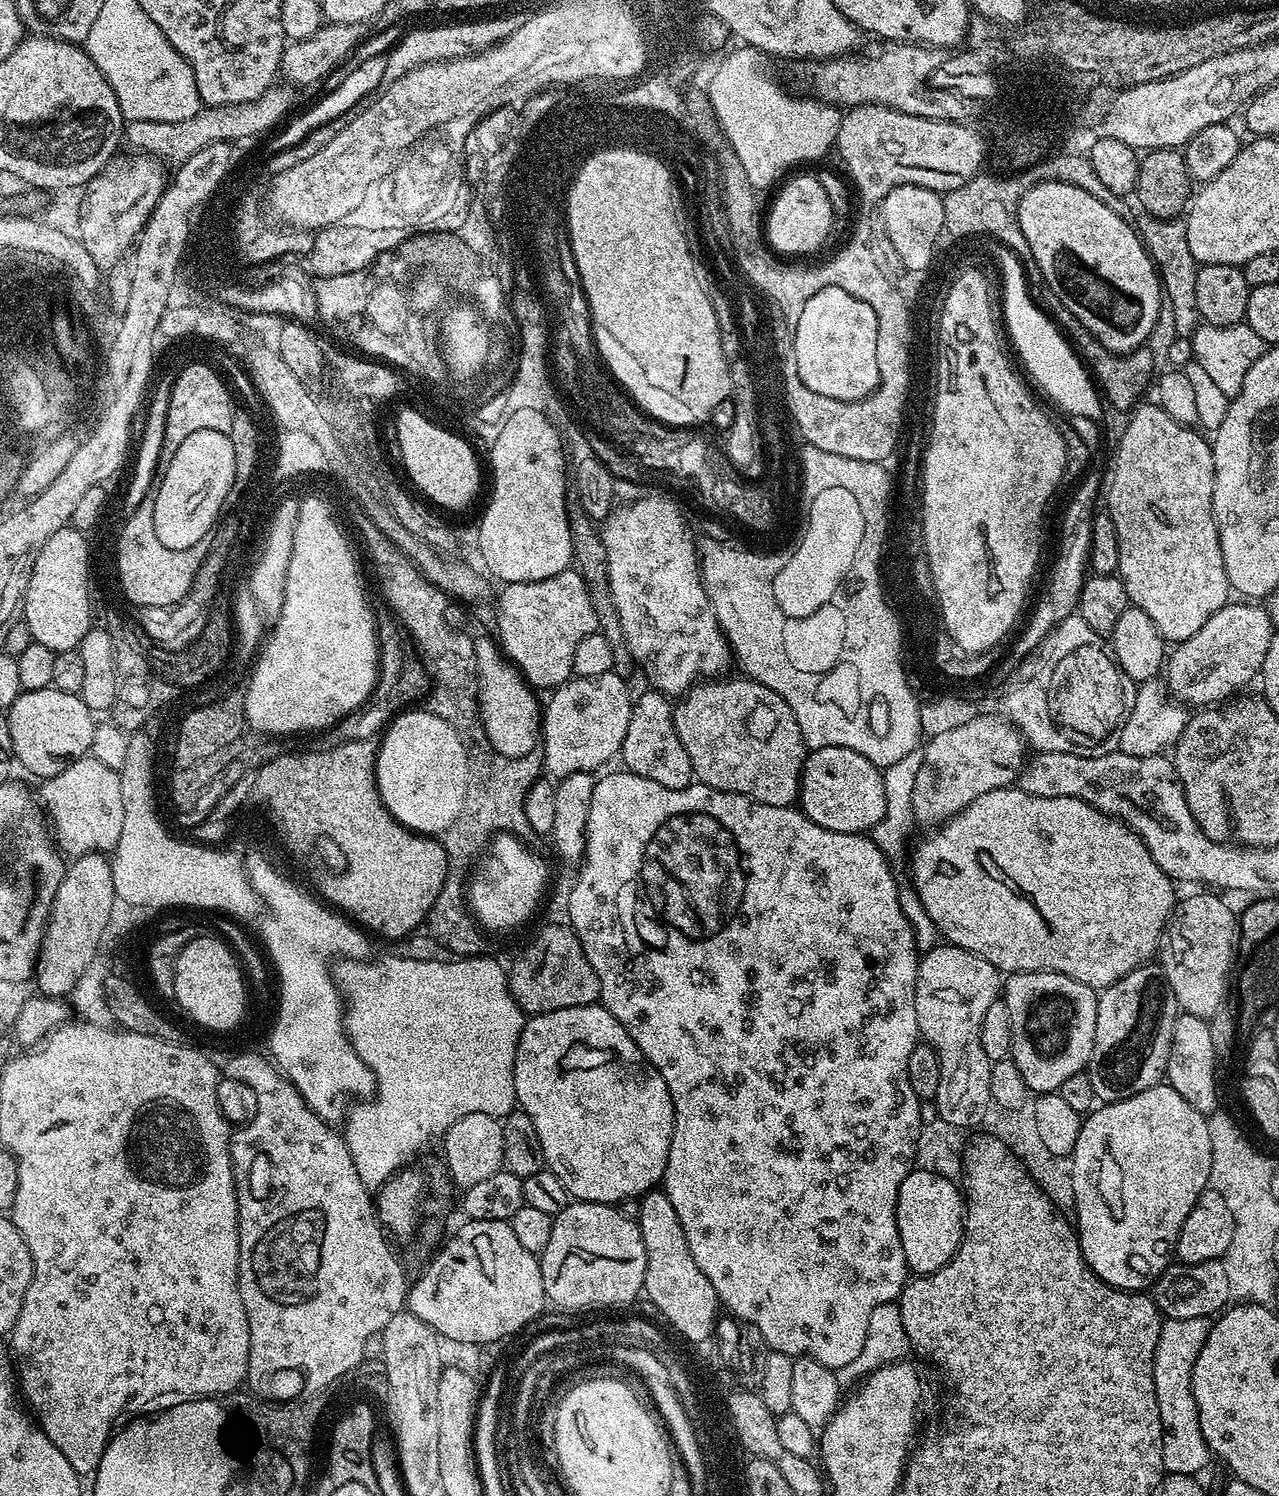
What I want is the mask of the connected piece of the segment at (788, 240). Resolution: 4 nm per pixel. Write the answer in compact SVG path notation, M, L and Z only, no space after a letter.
M815 175L796 176L793 180L787 180L783 181L784 189L777 194L772 209L766 212L767 243L777 253L800 256L803 252L812 252L823 246L824 239L834 229L834 217L830 198L826 198L826 190L822 190L822 182L818 182Z

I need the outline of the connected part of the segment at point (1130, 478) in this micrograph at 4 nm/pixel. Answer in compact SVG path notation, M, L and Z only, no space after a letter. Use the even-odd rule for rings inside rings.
M1149 402L1145 408L1139 408L1137 407L1131 413L1131 415L1133 414L1132 421L1125 426L1124 437L1121 438L1120 445L1116 448L1116 465L1112 468L1112 481L1109 482L1108 480L1106 484L1106 492L1108 488L1106 511L1114 518L1114 527L1118 529L1118 554L1120 555L1118 575L1126 586L1129 605L1138 610L1143 610L1150 617L1150 622L1154 622L1154 626L1158 626L1158 630L1164 635L1165 641L1179 642L1198 634L1198 630L1202 630L1202 626L1206 626L1206 621L1212 615L1218 614L1218 610L1222 610L1222 606L1229 603L1230 600L1226 566L1222 562L1220 535L1216 529L1214 514L1212 513L1216 467L1212 457L1211 443L1195 427L1174 422L1174 418L1170 418L1170 414L1166 414L1166 410L1162 410L1155 403Z

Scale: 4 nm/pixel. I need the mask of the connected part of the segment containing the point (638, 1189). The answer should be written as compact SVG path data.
M597 1002L586 1006L570 1006L566 1010L529 1015L524 1021L524 1029L518 1038L518 1050L514 1054L514 1090L519 1111L529 1116L537 1131L547 1171L558 1174L569 1197L589 1200L595 1204L620 1206L625 1200L643 1197L644 1193L653 1191L663 1181L676 1121L670 1090L666 1090L662 1074L658 1074L658 1070L644 1057L642 1050L638 1050L628 1031L616 1021L614 1014L606 1011L603 1004Z

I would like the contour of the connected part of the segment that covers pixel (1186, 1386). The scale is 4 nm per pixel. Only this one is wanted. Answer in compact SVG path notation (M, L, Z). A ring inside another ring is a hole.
M1206 1316L1165 1319L1160 1325L1160 1337L1154 1354L1154 1386L1164 1427L1162 1462L1165 1473L1196 1476L1210 1461L1210 1453L1198 1422L1198 1406L1192 1393L1194 1362L1206 1342L1209 1327L1210 1320Z

